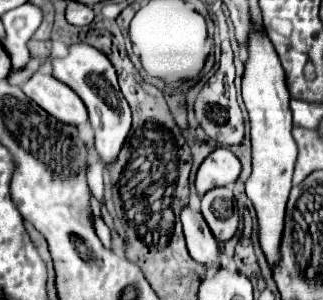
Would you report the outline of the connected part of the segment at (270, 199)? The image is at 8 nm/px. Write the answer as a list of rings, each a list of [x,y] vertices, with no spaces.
[[[257,30],[251,32],[247,44],[249,56],[245,62],[243,74],[243,100],[251,118],[251,146],[253,146],[253,162],[251,176],[245,182],[245,192],[253,202],[259,226],[259,244],[267,258],[269,268],[273,270],[279,262],[281,254],[281,236],[285,224],[285,206],[291,190],[291,176],[297,160],[297,144],[291,136],[291,108],[289,108],[289,90],[285,86],[285,72],[281,68],[279,56],[269,42],[267,34]]]

